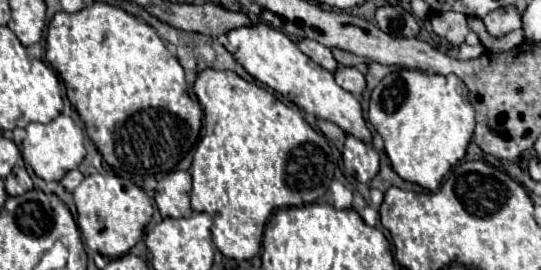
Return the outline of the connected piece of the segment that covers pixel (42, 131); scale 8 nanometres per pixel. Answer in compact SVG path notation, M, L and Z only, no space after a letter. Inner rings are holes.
M59 115L49 123L29 123L25 129L27 129L27 137L23 139L21 155L23 155L23 161L31 165L37 177L45 181L61 181L61 177L67 171L75 169L83 161L85 157L83 129L77 127L71 117Z

